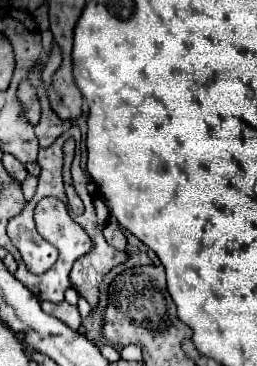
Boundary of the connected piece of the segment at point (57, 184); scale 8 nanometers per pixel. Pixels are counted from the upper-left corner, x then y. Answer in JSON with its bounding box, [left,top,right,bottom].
[26,128,80,212]

